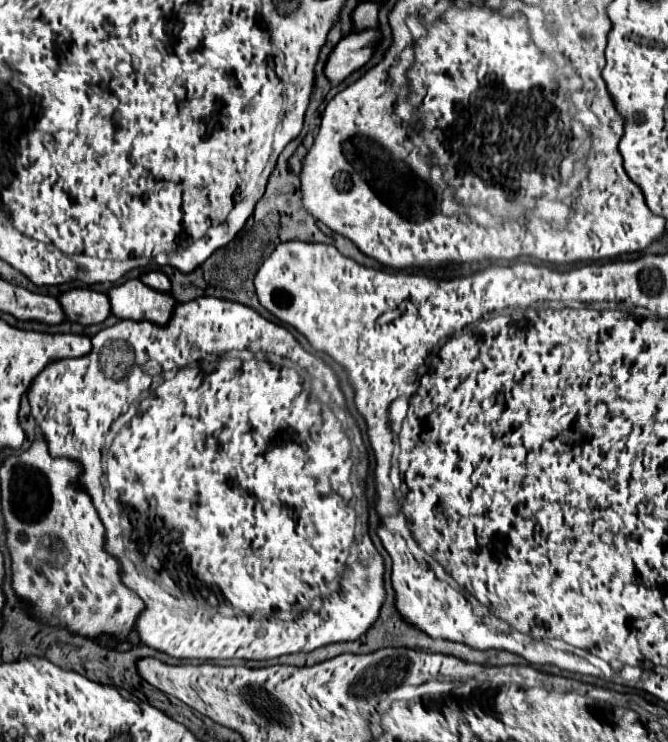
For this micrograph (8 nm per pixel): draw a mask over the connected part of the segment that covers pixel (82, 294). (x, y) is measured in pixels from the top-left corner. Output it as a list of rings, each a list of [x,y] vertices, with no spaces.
[[[69,289],[59,297],[59,303],[65,317],[81,325],[101,323],[111,313],[107,295],[91,289]]]

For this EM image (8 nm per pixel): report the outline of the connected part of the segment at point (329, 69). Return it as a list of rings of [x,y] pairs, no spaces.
[[[373,29],[365,31],[365,33],[353,33],[353,35],[343,37],[331,51],[331,55],[325,63],[325,69],[323,69],[329,83],[339,85],[353,71],[361,69],[371,57],[369,43],[377,37],[379,37],[379,33]]]

